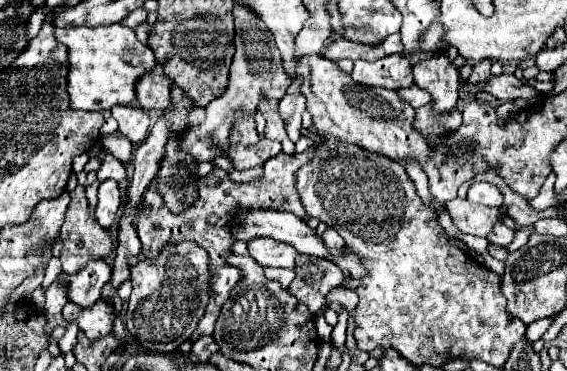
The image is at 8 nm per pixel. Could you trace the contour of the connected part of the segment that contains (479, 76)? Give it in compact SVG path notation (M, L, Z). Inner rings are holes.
M480 61L480 63L474 63L474 69L472 69L472 75L470 75L470 83L476 85L476 83L484 83L488 77L490 77L490 67L492 67L492 61Z

